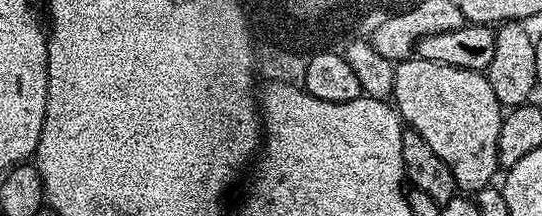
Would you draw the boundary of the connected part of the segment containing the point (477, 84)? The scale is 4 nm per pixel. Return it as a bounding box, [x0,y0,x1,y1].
[391,55,503,195]

